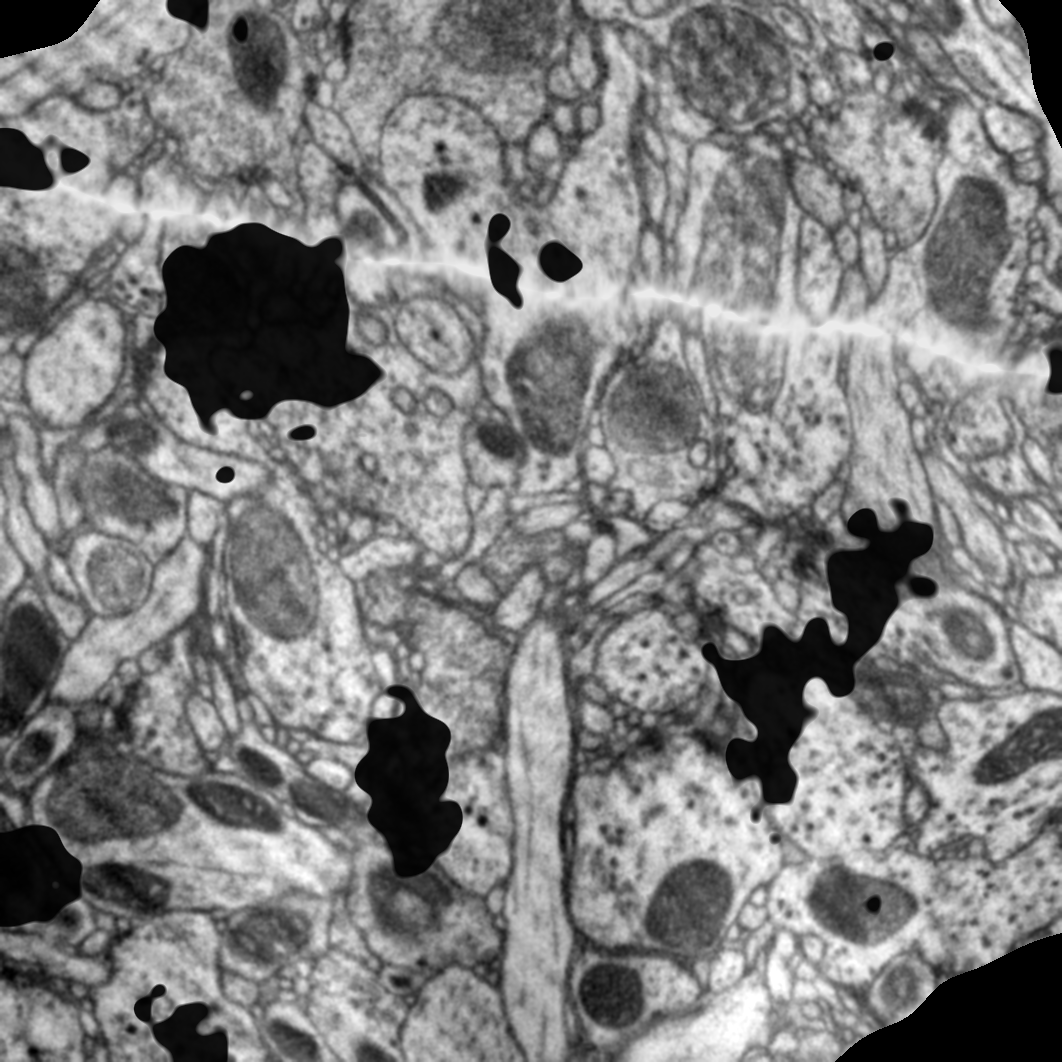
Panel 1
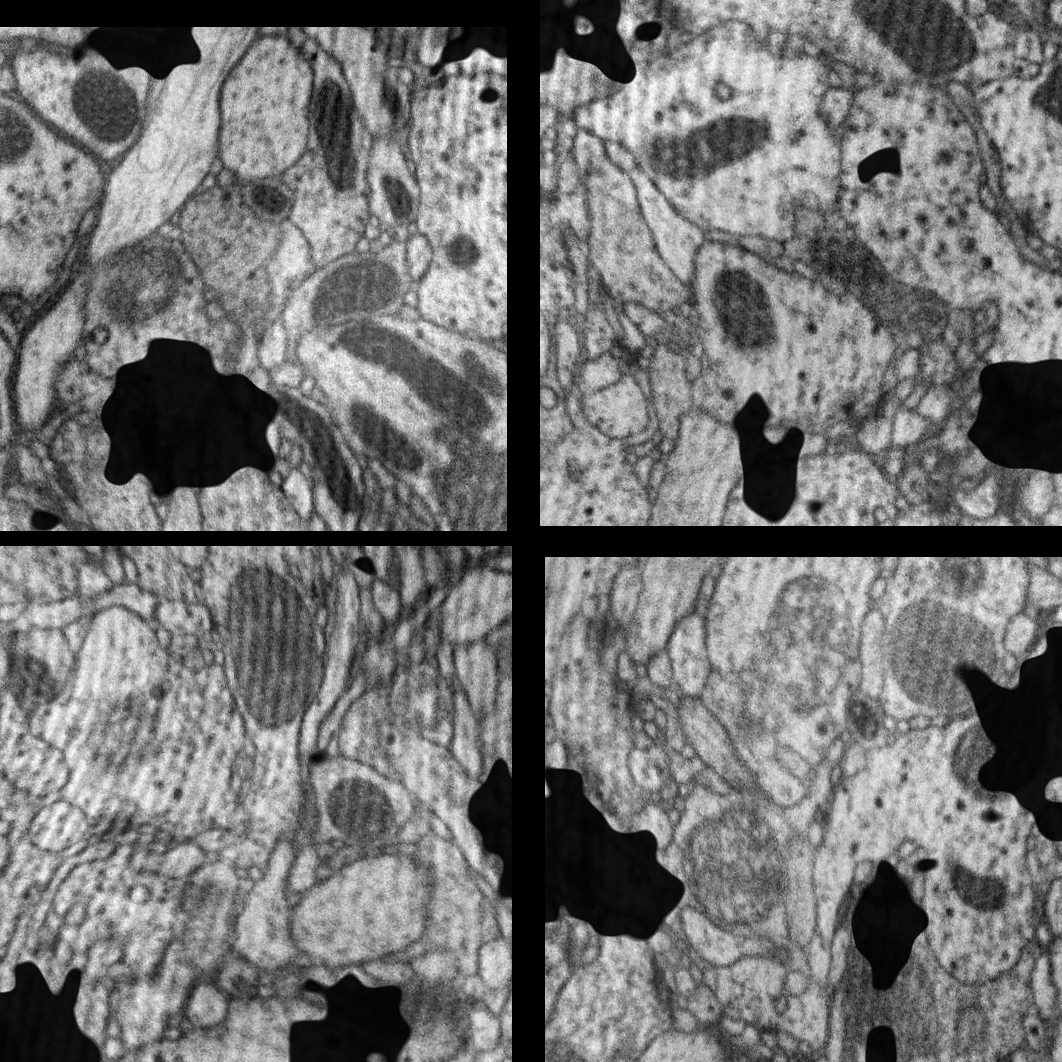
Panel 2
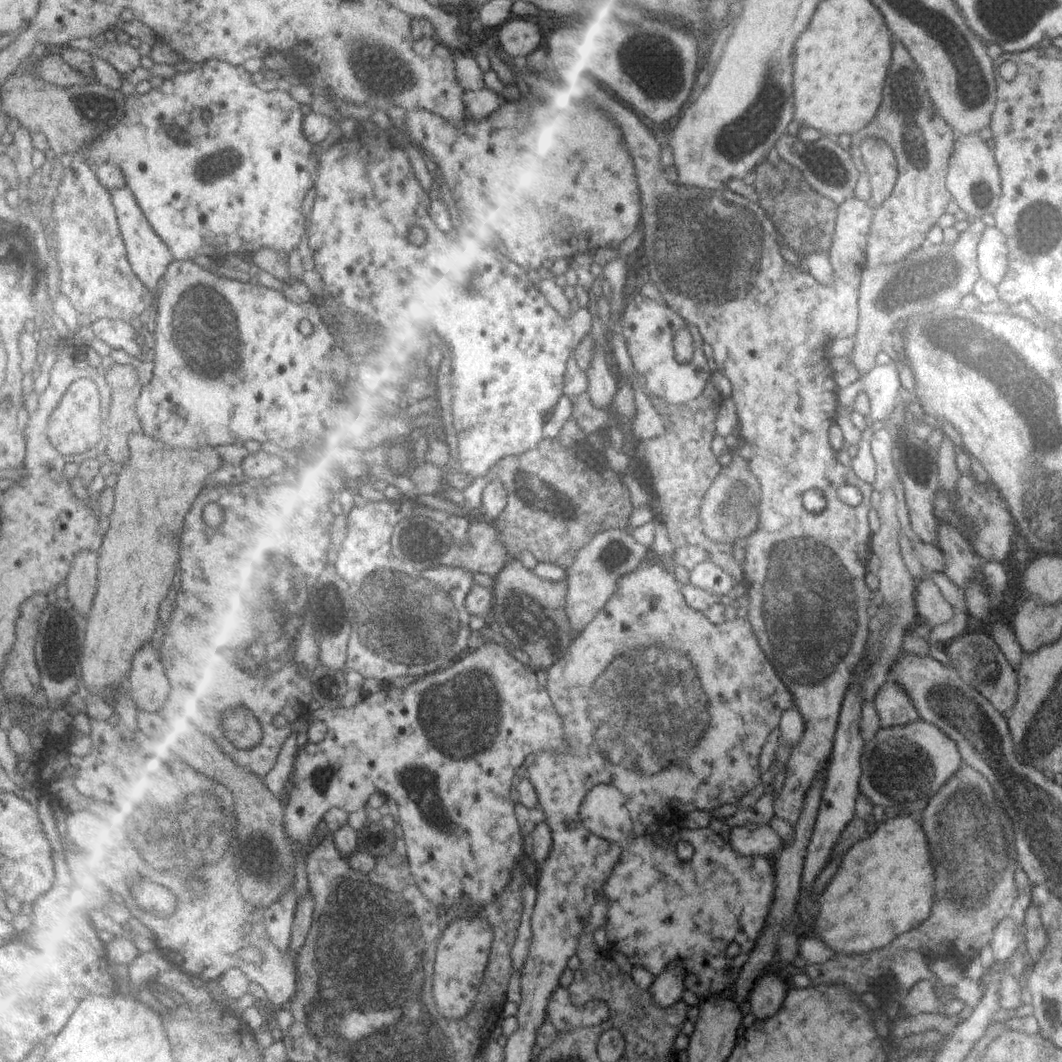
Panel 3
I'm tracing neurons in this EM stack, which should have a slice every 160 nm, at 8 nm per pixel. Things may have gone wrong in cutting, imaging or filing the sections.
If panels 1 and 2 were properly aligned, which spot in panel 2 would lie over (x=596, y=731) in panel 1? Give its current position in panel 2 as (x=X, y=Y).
(x=1, y=330)

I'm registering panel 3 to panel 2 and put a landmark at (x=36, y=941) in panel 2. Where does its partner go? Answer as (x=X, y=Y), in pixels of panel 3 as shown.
(x=612, y=944)

